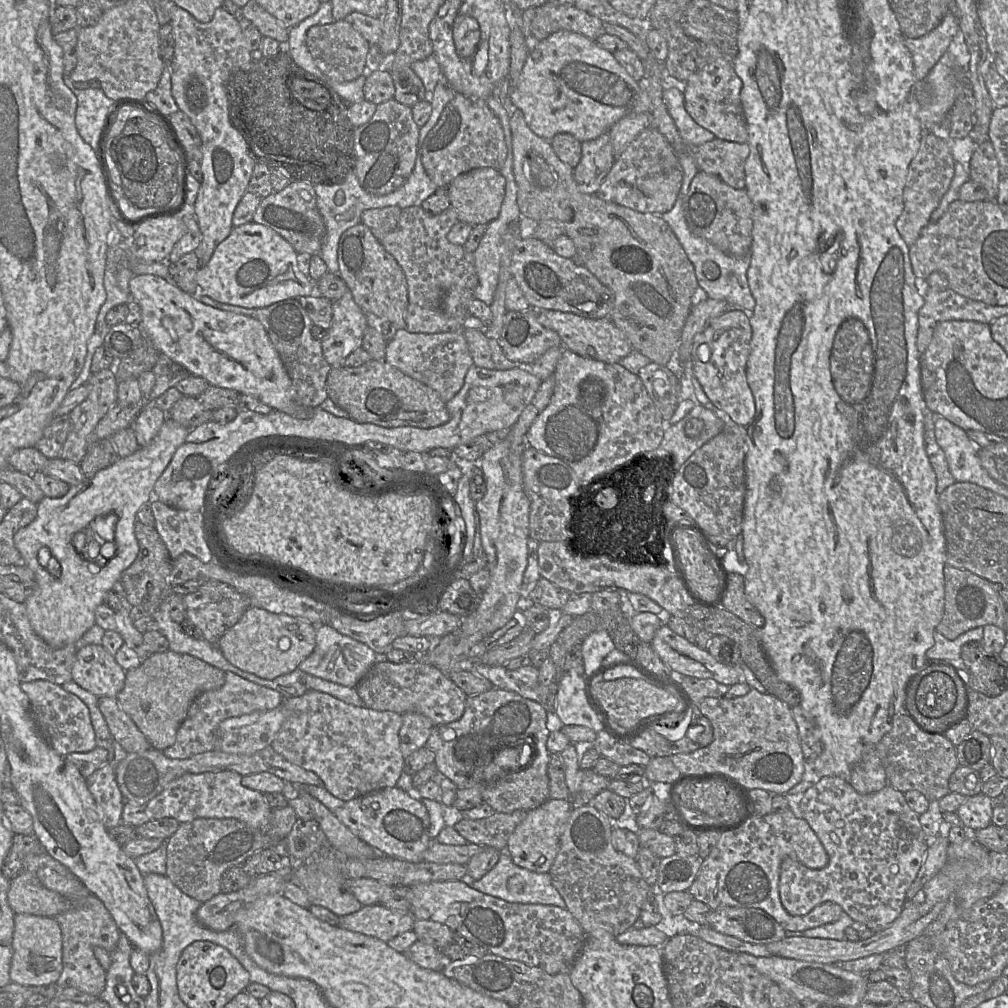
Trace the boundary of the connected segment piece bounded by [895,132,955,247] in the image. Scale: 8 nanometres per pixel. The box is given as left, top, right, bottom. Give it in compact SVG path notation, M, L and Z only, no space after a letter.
M934 132L925 134L915 158L909 165L903 191L904 207L895 223L897 231L908 247L916 242L921 230L930 222L933 211L949 189L954 173L955 160L948 140Z

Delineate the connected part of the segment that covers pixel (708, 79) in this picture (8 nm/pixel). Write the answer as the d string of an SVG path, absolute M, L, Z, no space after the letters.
M716 59L704 64L685 82L685 109L697 124L709 130L716 138L738 143L747 142L747 124L740 99L741 88L742 82L732 63Z

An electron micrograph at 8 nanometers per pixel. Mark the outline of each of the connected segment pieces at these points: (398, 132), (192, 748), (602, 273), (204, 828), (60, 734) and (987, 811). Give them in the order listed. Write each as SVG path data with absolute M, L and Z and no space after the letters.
M394 98L378 104L369 121L354 128L353 172L364 190L380 196L405 183L415 165L419 129L413 120L411 107Z
M227 671L222 687L203 692L193 700L185 720L177 731L175 742L161 752L171 759L186 759L196 754L217 750L217 729L222 721L256 711L272 710L279 707L283 701L283 697L276 690L258 685L234 672Z
M511 106L511 116L509 120L512 131L512 151L513 151L513 173L517 183L517 203L520 209L522 218L541 221L544 219L558 220L563 223L566 229L566 234L573 240L576 247L576 258L578 261L588 268L601 283L607 286L614 294L614 307L608 317L614 325L622 331L625 337L630 342L633 350L647 356L652 362L660 365L666 365L671 356L677 351L682 329L685 325L687 317L692 308L692 296L698 287L694 266L688 259L683 247L675 236L670 226L662 219L660 215L652 213L642 213L631 208L608 202L601 199L597 194L586 194L579 190L577 182L574 179L574 169L562 162L555 153L551 141L545 140L536 135L528 126L524 113L518 108Z
M288 804L272 810L269 824L262 830L254 829L233 818L199 818L179 825L165 844L165 875L184 894L205 902L221 892L221 877L232 866L242 865L254 853L277 845L285 840L297 820L294 809Z
M47 680L21 682L20 687L29 698L30 712L40 734L57 754L89 752L97 746L89 709L78 696Z
M983 793L969 797L957 810L962 826L970 831L987 828L992 824L995 801Z

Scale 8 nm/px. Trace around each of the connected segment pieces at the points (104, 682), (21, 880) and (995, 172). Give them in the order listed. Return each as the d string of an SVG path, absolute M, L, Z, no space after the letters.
M89 644L77 652L72 680L95 696L116 698L125 678L126 671L103 645Z
M44 855L27 856L23 871L10 880L8 903L15 914L55 917L67 909L65 899L60 894L47 889L38 879L37 871L44 864L46 864Z
M989 139L979 144L970 160L970 180L986 190L986 200L996 200L999 183L999 164Z

